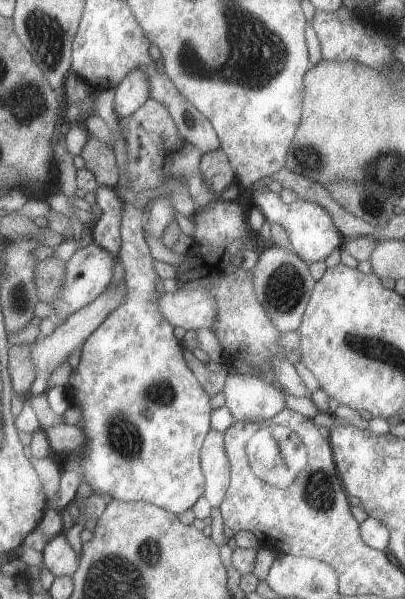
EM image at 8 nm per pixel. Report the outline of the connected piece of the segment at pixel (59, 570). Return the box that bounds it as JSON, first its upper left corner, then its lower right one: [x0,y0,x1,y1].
[42,535,78,578]

